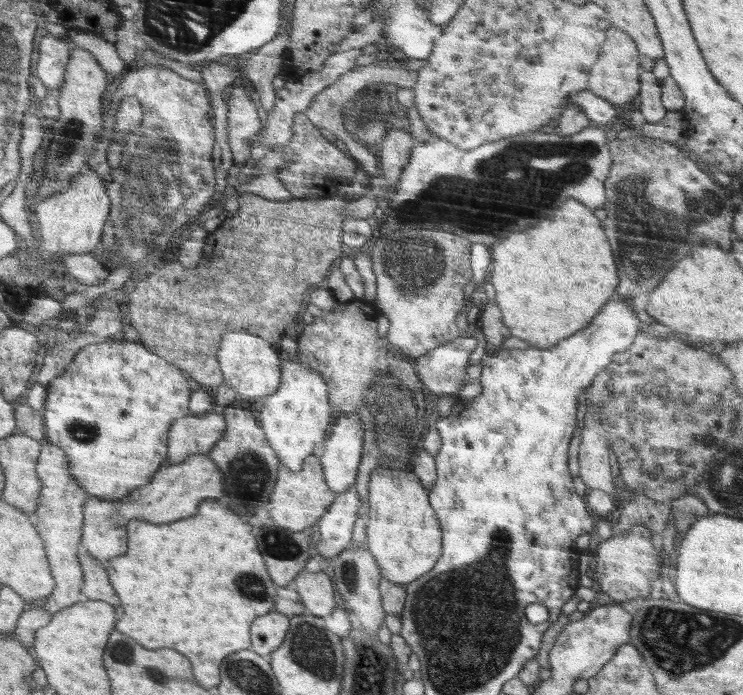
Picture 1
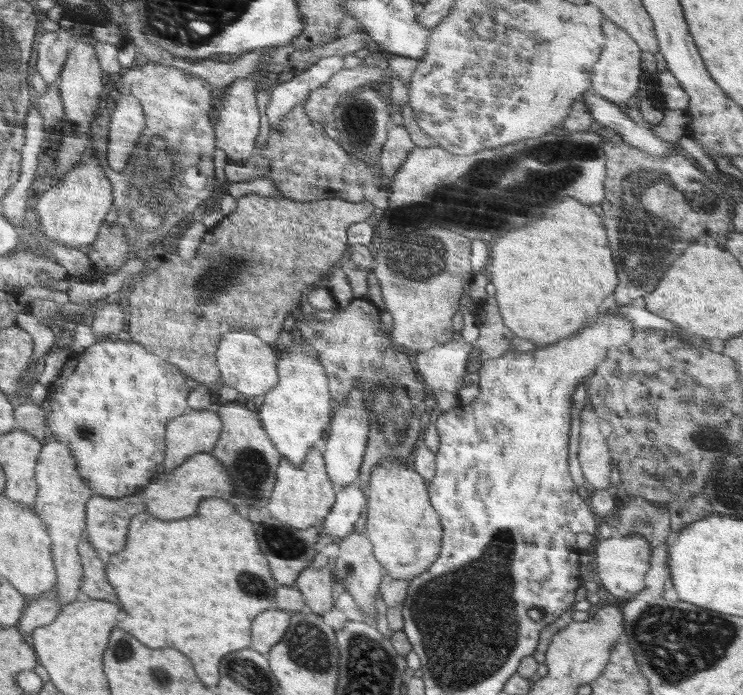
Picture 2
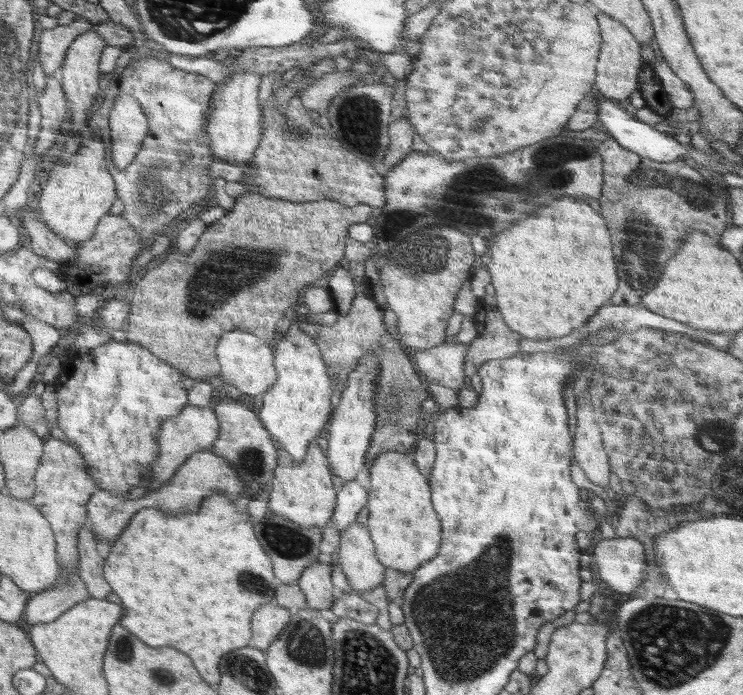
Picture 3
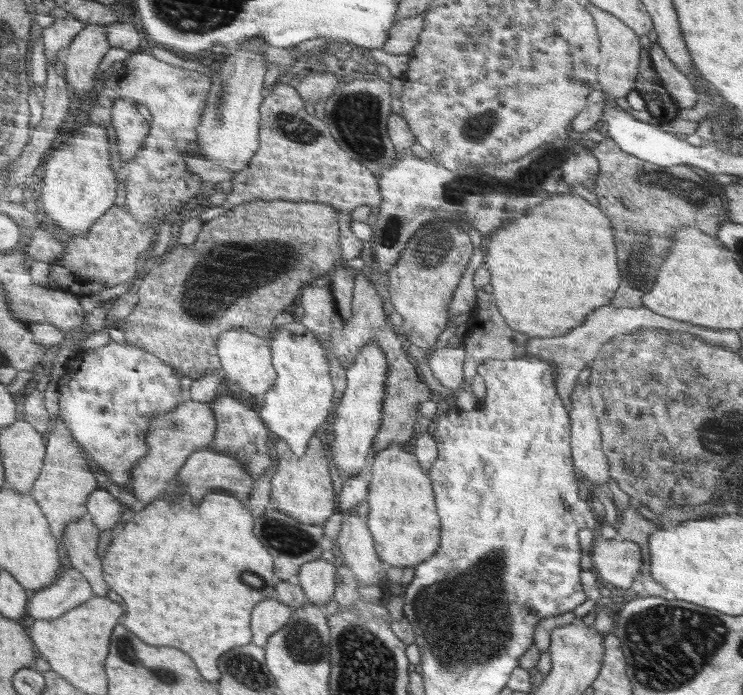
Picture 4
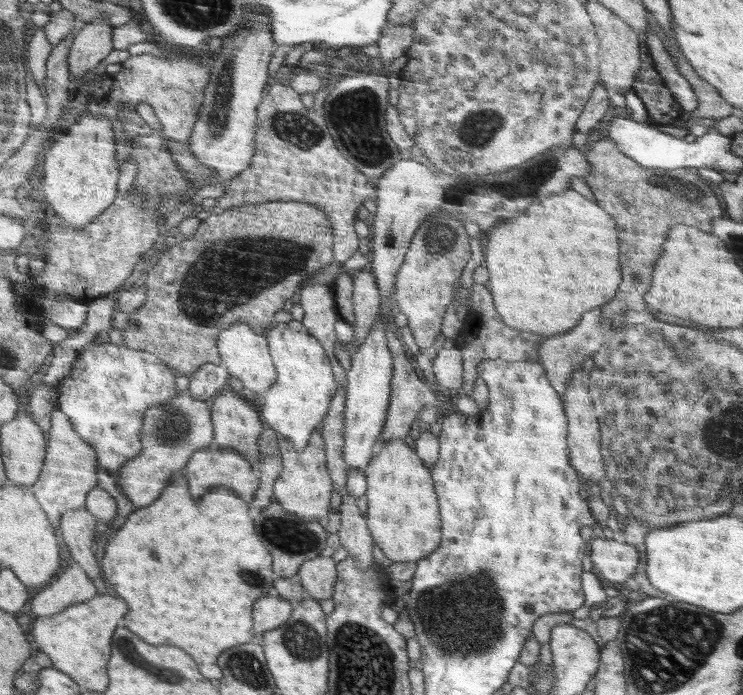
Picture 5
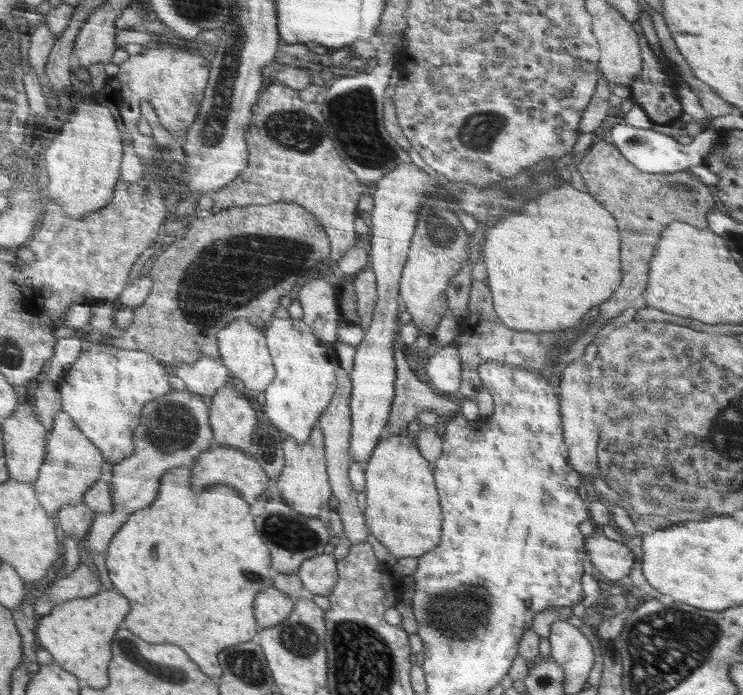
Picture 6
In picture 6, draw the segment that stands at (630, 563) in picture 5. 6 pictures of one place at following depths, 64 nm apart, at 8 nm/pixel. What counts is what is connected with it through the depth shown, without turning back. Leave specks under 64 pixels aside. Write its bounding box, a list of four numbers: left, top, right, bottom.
[584,534,636,583]

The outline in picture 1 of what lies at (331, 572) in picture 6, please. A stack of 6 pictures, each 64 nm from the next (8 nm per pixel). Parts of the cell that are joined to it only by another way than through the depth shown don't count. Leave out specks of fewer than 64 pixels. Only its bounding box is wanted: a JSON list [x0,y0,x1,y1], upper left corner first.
[287,568,338,616]

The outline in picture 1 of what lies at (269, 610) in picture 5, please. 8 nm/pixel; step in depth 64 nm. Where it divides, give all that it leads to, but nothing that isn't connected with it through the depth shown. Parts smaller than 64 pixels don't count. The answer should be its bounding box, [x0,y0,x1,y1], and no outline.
[250,610,288,661]

